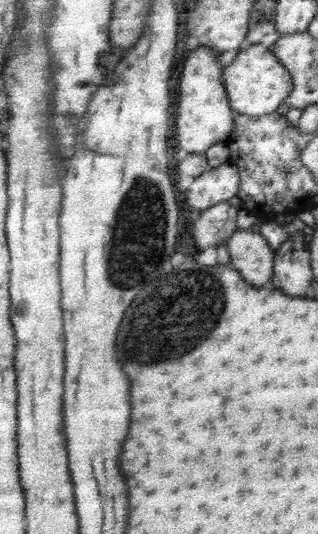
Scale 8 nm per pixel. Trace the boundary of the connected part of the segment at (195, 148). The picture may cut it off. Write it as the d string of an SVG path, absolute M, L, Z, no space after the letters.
M199 45L185 62L181 76L180 109L177 117L179 149L206 154L220 143L228 143L235 132L237 114L231 104L225 84L225 68L221 52Z

